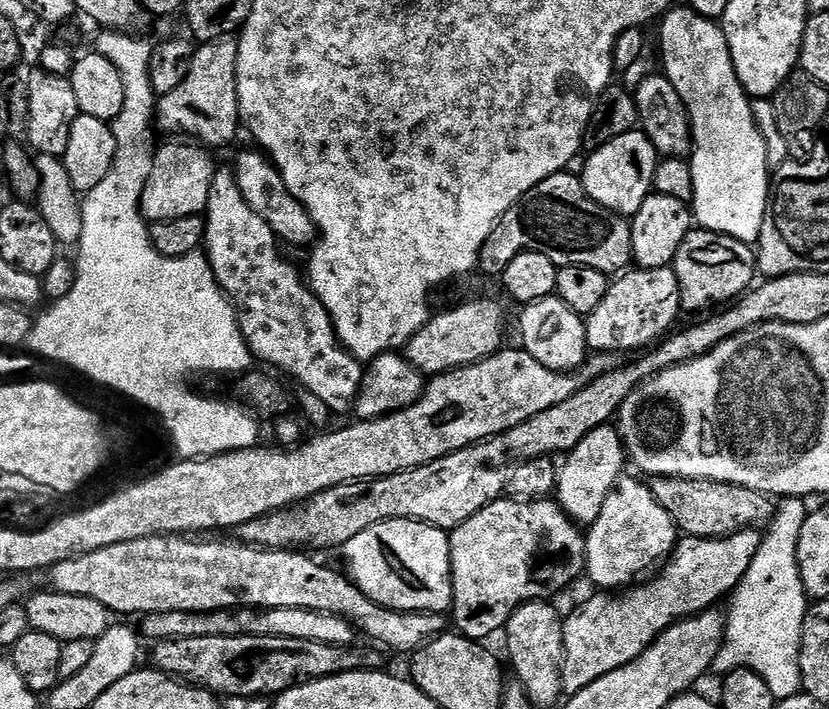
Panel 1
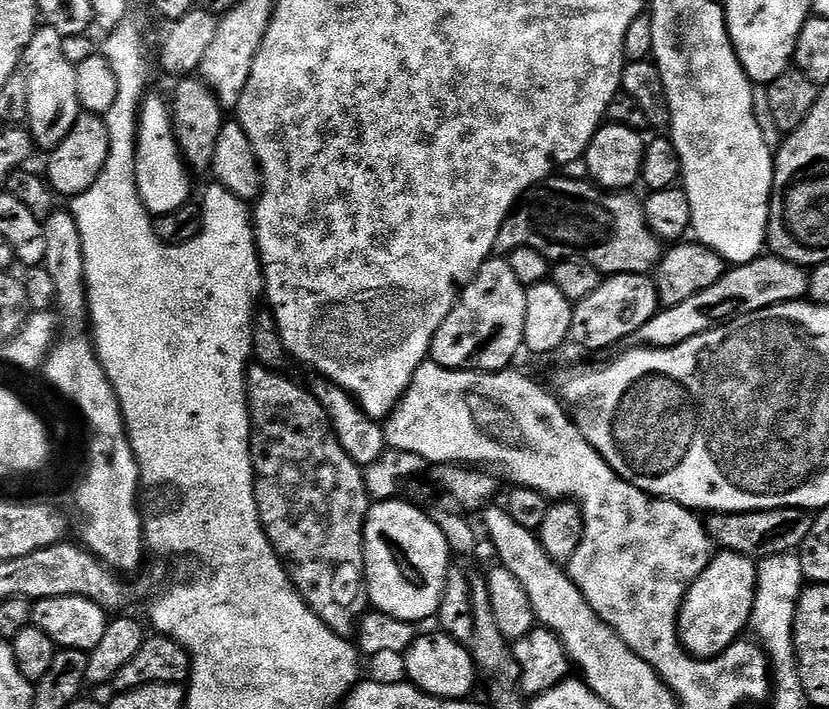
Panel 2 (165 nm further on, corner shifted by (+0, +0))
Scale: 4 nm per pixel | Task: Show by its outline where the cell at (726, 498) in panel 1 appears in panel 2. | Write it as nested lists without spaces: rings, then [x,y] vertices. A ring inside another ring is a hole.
[[[775,508],[765,512],[717,512],[706,520],[708,536],[717,549],[737,552],[757,561],[768,556],[795,553],[812,529],[813,513],[807,508]]]

